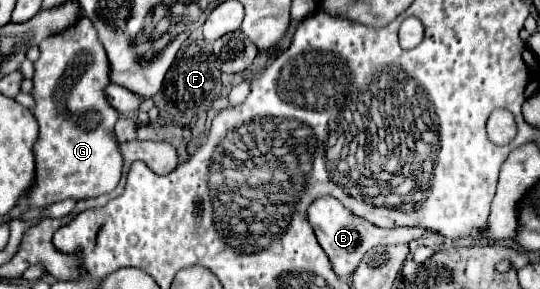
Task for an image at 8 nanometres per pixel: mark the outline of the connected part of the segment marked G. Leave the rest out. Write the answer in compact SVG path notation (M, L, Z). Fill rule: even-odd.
M86 17L40 45L32 83L34 107L30 111L40 125L40 135L34 143L34 185L30 185L22 199L30 207L44 209L64 199L82 201L110 193L118 185L122 171L122 157L114 135L118 113L104 99L108 59L94 25Z

